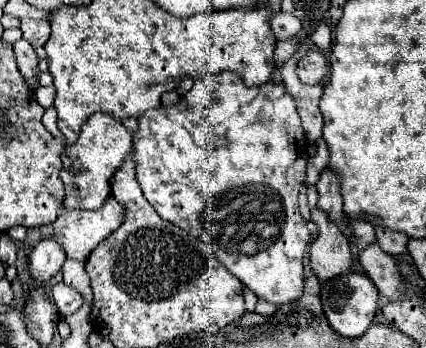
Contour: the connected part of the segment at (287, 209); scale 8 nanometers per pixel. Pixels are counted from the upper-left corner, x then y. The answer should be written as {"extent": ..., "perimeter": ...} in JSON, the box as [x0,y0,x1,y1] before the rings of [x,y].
{"extent":[134,71,310,305],"perimeter":[[[222,71],[218,75],[196,79],[194,87],[178,103],[174,103],[170,107],[160,105],[160,107],[150,109],[138,117],[138,131],[134,133],[134,159],[136,159],[136,179],[142,187],[146,201],[154,207],[154,211],[162,219],[178,225],[180,229],[194,235],[196,239],[202,239],[202,241],[212,243],[212,245],[218,243],[220,263],[232,275],[236,275],[246,287],[250,287],[258,297],[262,297],[274,305],[282,305],[282,303],[294,301],[302,295],[304,253],[306,253],[308,243],[310,243],[310,231],[306,229],[306,221],[302,219],[302,215],[298,211],[298,193],[300,193],[300,187],[306,183],[308,155],[306,155],[306,135],[304,135],[302,125],[300,125],[300,115],[296,113],[294,99],[288,95],[284,85],[264,83],[258,87],[246,87],[242,83],[242,79],[230,71]]]}

